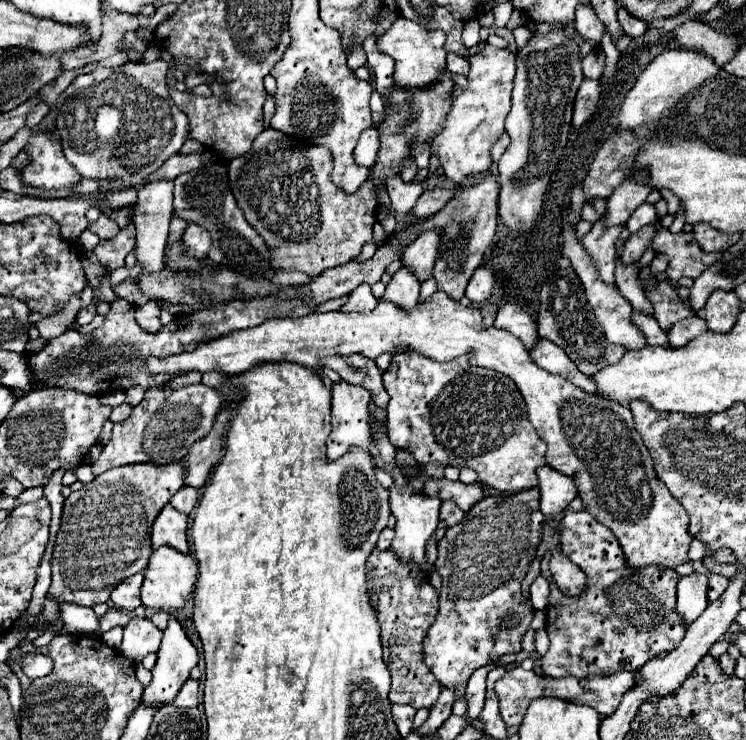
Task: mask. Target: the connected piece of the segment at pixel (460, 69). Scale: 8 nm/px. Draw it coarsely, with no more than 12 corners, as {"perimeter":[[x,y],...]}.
{"perimeter":[[450,53],[446,69],[452,73],[468,73],[468,59]]}

